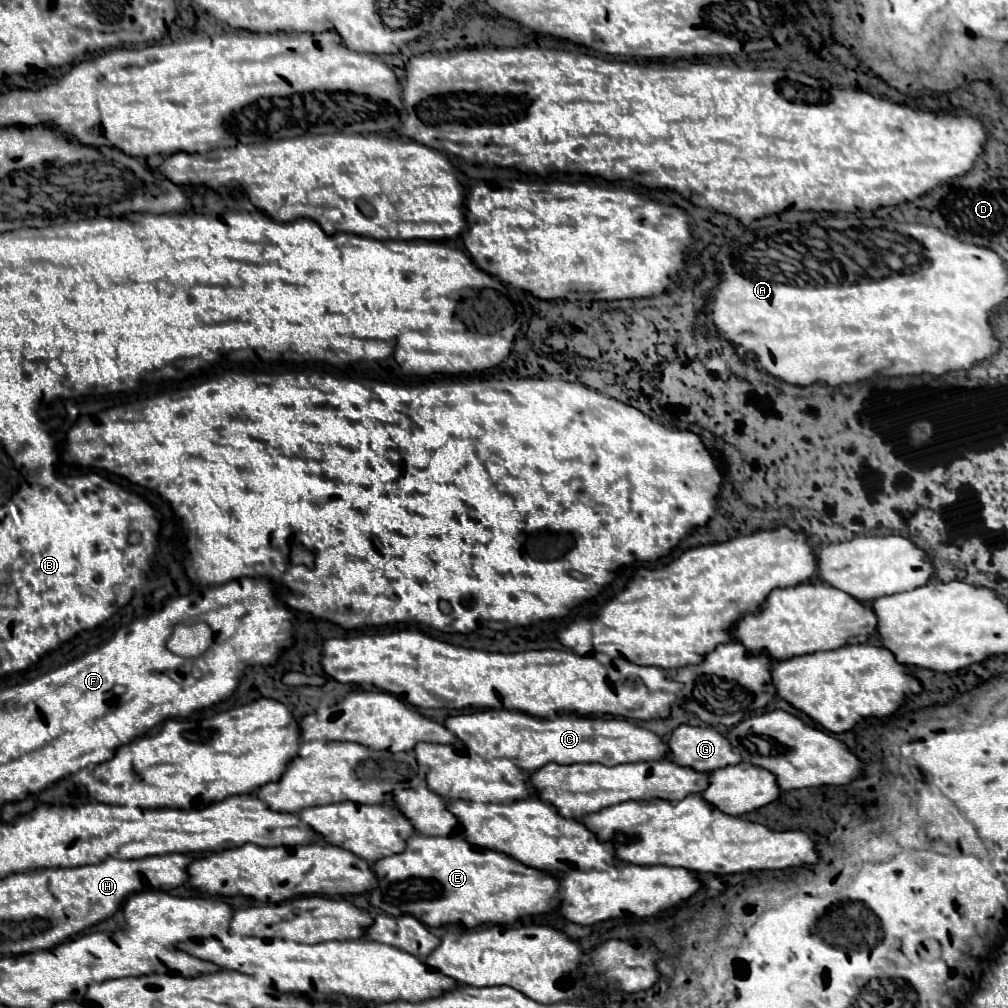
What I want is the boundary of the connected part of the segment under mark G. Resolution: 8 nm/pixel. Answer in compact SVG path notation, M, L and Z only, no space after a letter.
M684 724L672 732L672 736L668 738L668 746L672 750L672 754L670 754L672 762L676 762L680 766L692 766L694 770L700 770L700 772L712 772L712 770L742 762L740 754L736 754L736 750L732 750L732 742L728 742L728 738L724 734L720 734L716 728L700 728L700 726Z

